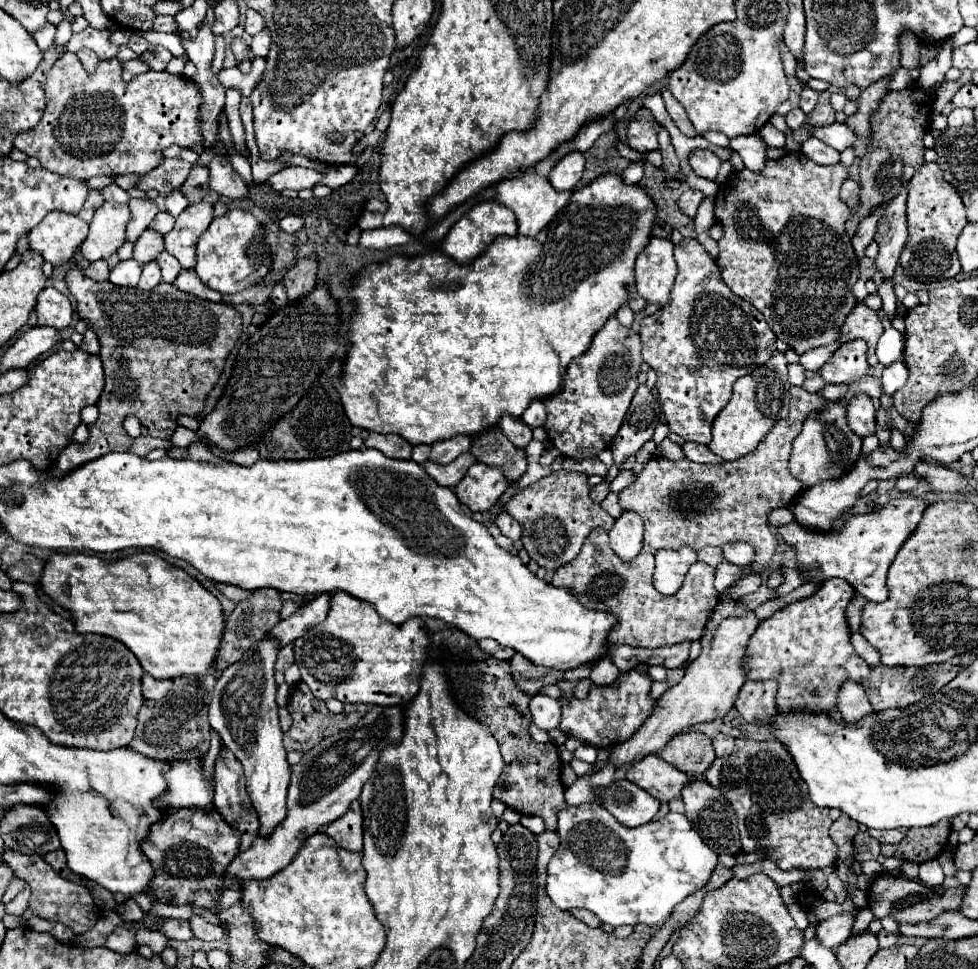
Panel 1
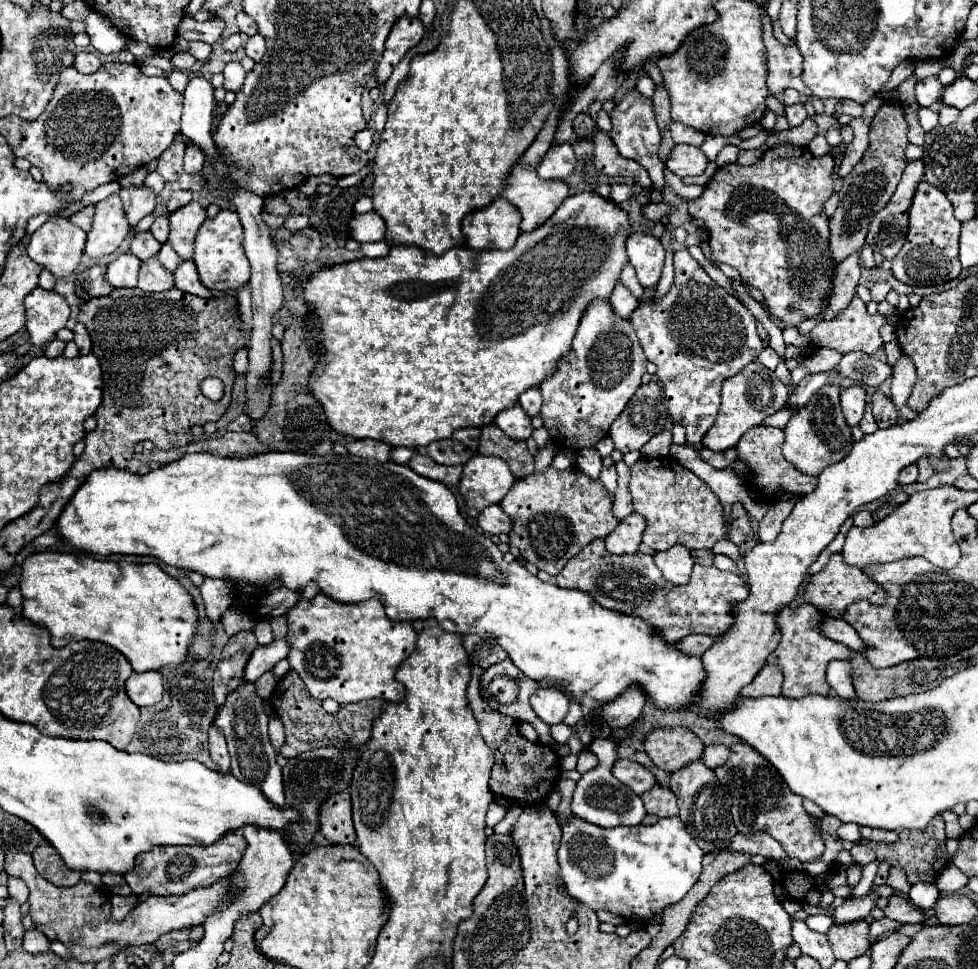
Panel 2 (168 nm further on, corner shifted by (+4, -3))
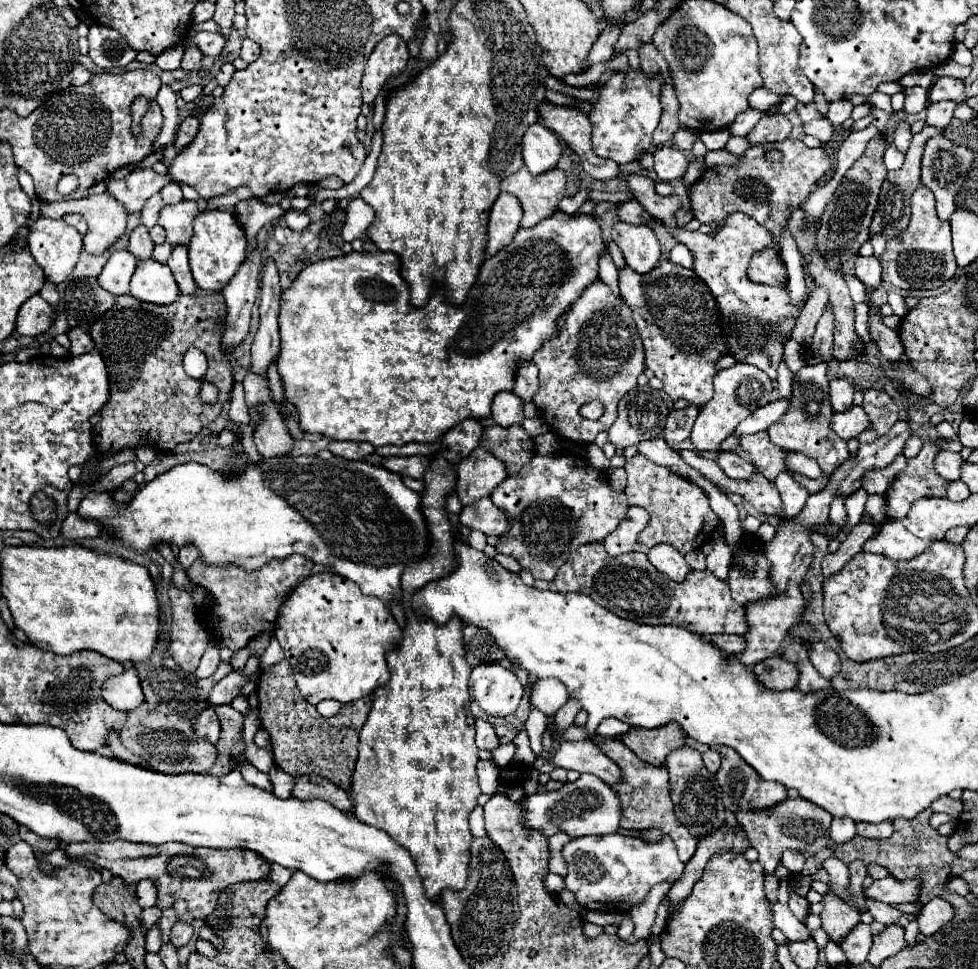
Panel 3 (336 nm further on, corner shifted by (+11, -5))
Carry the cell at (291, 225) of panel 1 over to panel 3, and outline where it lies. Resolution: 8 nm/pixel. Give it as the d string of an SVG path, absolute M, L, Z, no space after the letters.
M287 211L285 215L283 215L283 219L285 219L285 223L293 229L293 231L303 231L311 221L309 221L309 217L305 215L305 213L301 213L301 211Z

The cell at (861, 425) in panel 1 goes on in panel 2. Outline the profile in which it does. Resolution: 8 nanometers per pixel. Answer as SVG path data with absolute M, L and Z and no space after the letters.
M852 385L848 389L842 389L840 403L842 403L842 411L844 411L848 425L854 427L862 419L864 405L866 405L866 391L860 385Z

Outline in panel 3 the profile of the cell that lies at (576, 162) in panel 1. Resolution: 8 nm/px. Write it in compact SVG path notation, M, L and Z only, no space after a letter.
M541 123L531 125L523 137L523 161L531 175L541 175L557 167L561 145L557 135Z

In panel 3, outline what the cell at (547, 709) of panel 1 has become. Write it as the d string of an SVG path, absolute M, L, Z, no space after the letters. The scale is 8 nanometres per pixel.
M539 679L531 687L531 705L547 717L553 717L567 703L567 699L567 689L557 679Z

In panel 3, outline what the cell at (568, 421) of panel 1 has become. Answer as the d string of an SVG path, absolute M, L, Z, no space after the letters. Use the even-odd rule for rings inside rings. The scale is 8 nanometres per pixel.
M599 279L583 291L563 317L559 317L557 325L557 337L547 341L533 355L541 381L533 403L541 411L551 433L563 441L589 445L601 431L613 425L619 399L637 387L637 377L645 369L643 343L629 305L603 287ZM593 399L601 401L605 407L603 415L595 421L581 415L581 407Z

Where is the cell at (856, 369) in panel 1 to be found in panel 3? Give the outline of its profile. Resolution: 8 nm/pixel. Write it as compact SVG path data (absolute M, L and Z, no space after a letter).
M789 397L787 399L777 399L771 401L763 407L759 407L755 413L751 413L737 429L737 435L747 435L747 433L759 433L759 431L767 431L767 427L771 427L773 423L777 423L783 417L783 411L787 411L789 407Z

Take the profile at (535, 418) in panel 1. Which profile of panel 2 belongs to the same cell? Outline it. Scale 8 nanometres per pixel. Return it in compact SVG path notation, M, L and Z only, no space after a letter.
M538 387L526 389L526 391L518 397L518 403L526 409L526 413L528 413L530 417L534 417L534 415L540 411L540 407L542 407L542 395L540 395L540 389L538 389Z

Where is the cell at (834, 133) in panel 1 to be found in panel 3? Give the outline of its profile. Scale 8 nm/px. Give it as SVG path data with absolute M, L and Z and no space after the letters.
M823 117L823 119L815 119L815 121L811 121L811 123L805 123L803 127L805 127L805 133L807 133L807 135L817 137L821 143L827 143L827 141L831 139L831 135L833 135L831 121L825 119L825 117Z

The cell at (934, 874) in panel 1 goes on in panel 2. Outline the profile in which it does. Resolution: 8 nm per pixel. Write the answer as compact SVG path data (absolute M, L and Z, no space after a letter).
M920 881L920 883L912 885L912 889L910 889L910 893L908 893L908 899L910 899L918 909L928 911L928 909L934 907L938 895L940 895L940 891L938 891L936 885L924 885L924 883Z

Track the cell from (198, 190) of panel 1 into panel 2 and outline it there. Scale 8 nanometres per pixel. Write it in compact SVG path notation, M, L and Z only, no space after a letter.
M190 141L190 143L186 145L186 153L184 153L184 171L186 171L186 173L192 173L192 175L200 173L204 159L206 159L204 151L202 151L196 143Z

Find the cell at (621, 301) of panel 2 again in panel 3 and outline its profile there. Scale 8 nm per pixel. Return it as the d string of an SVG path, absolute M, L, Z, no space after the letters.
M605 253L605 255L599 259L599 279L601 279L615 295L621 297L621 291L619 291L619 271L617 271L617 267L613 265L609 253Z

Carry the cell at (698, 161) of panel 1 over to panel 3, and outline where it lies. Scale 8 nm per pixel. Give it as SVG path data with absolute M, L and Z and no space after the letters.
M659 147L655 153L655 173L663 181L681 179L689 167L689 159L677 147Z

